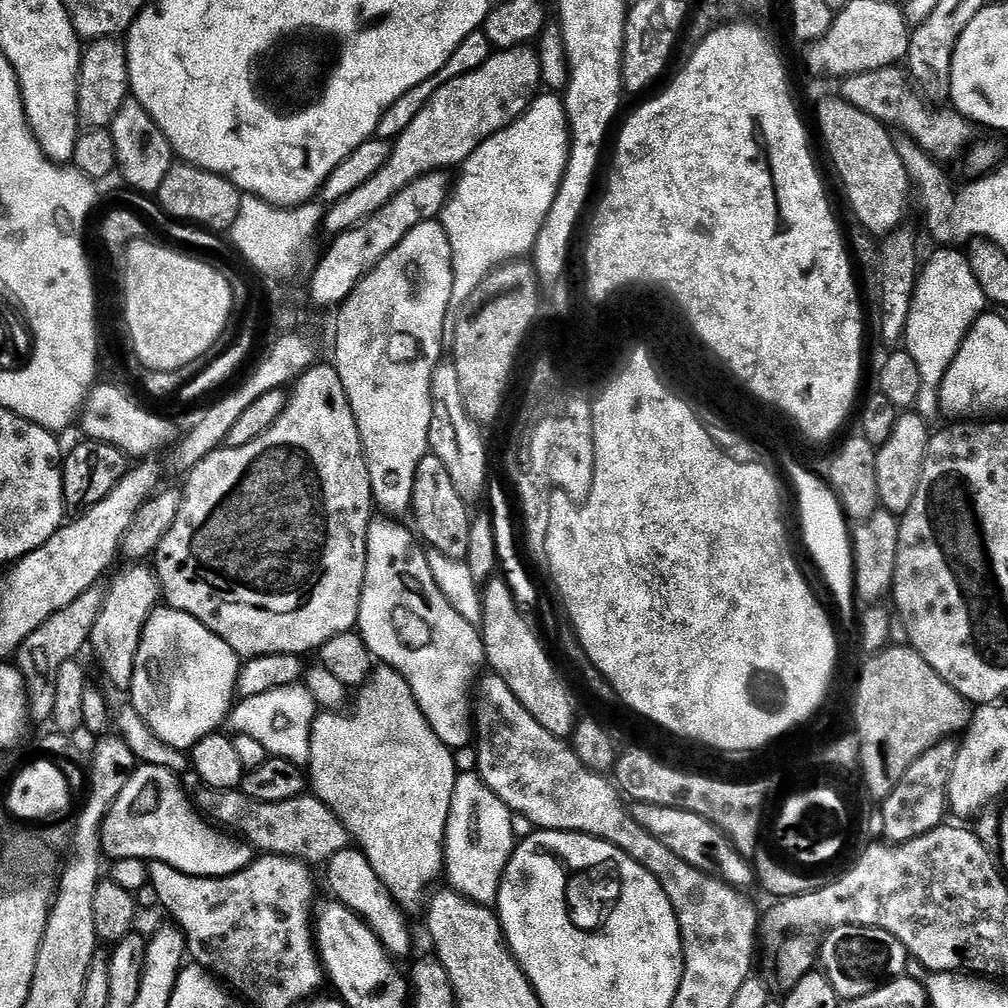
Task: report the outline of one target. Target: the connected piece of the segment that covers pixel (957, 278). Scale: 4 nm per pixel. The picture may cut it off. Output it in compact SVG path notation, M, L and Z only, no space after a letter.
M942 248L936 251L923 263L921 273L917 277L915 293L912 295L911 310L906 322L902 339L903 347L914 358L918 365L918 374L922 377L922 394L918 394L918 402L915 411L920 413L922 419L932 422L935 416L941 415L939 392L946 378L946 372L950 370L955 355L958 354L968 331L974 326L980 315L985 313L988 301L982 294L982 288L974 272L970 269L967 253L952 248Z

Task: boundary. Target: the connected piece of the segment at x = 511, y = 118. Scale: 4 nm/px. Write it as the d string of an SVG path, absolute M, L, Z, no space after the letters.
M525 46L493 51L490 59L482 62L478 70L470 70L454 78L454 82L442 86L426 110L422 110L422 114L418 114L418 118L414 118L414 122L410 122L410 126L406 126L403 134L392 144L386 166L382 166L382 170L378 170L370 182L358 186L358 190L346 194L346 198L327 209L327 231L332 231L332 234L350 231L356 224L382 210L382 206L386 206L394 194L410 186L410 182L430 172L463 165L470 154L474 154L474 150L486 142L486 138L513 124L532 105L546 75L542 56L540 60L534 49Z

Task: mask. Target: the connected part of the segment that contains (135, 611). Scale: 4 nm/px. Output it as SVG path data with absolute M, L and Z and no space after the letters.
M128 566L128 569L107 589L102 614L94 624L90 641L91 651L96 651L96 660L104 671L104 676L117 688L127 693L134 678L134 662L142 638L142 630L150 614L161 603L160 581L156 573L148 566Z

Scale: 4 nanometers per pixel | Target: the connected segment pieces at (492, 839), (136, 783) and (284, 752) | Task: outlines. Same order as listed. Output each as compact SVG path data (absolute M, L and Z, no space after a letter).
M461 771L456 778L456 799L454 801L454 836L456 832L456 844L449 843L444 854L446 865L446 880L449 880L451 891L459 892L468 900L473 900L475 904L485 906L495 905L498 894L500 893L500 883L504 877L506 866L510 862L512 852L518 843L512 825L512 809L507 808L486 786L486 782L475 771Z
M140 764L130 782L122 786L122 794L118 794L104 819L100 829L103 855L112 856L113 861L138 858L174 866L174 870L191 876L232 876L248 867L254 859L252 845L243 839L233 838L205 819L193 797L184 793L180 780L177 773L162 766Z
M293 686L270 690L270 694L245 696L232 709L230 728L236 736L255 738L266 746L269 757L288 760L289 763L304 766L310 756L312 724L315 723L318 709L307 687Z

